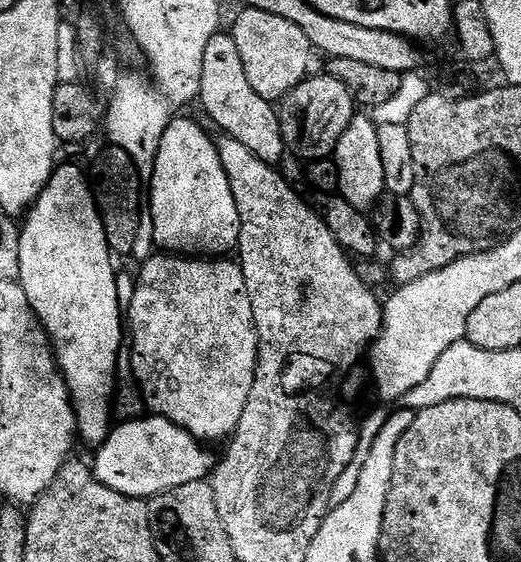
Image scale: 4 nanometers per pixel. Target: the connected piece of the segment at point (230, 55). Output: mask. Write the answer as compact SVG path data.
M217 34L206 42L206 54L202 54L202 78L198 104L208 111L208 116L221 129L223 135L234 138L246 146L262 162L276 166L286 156L280 114L273 101L254 94L250 82L246 79L246 70L242 70L242 58L238 58L238 46L230 34Z

